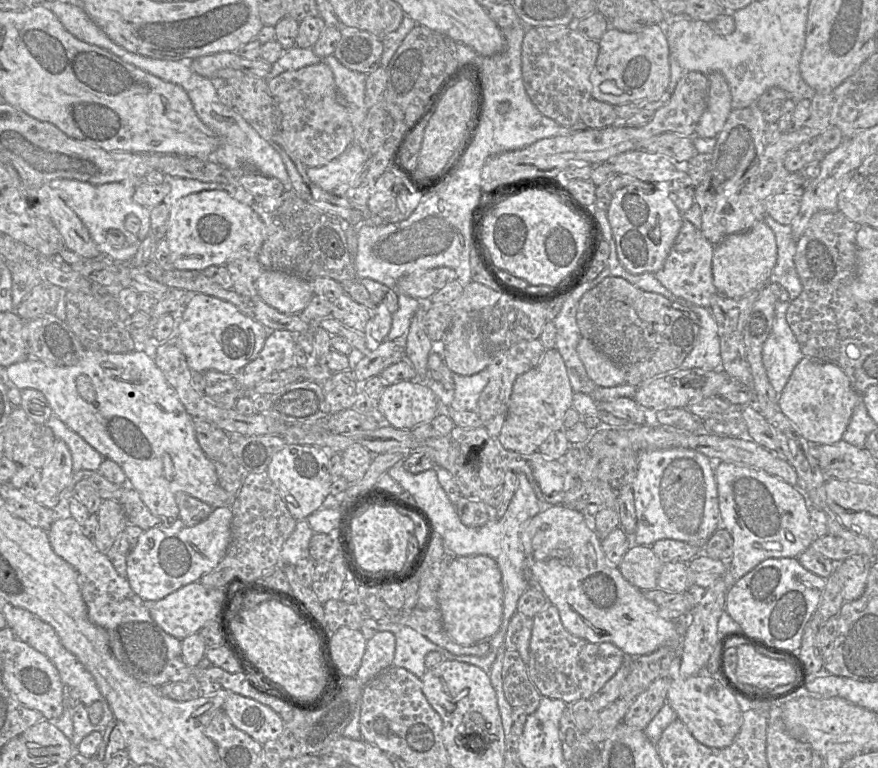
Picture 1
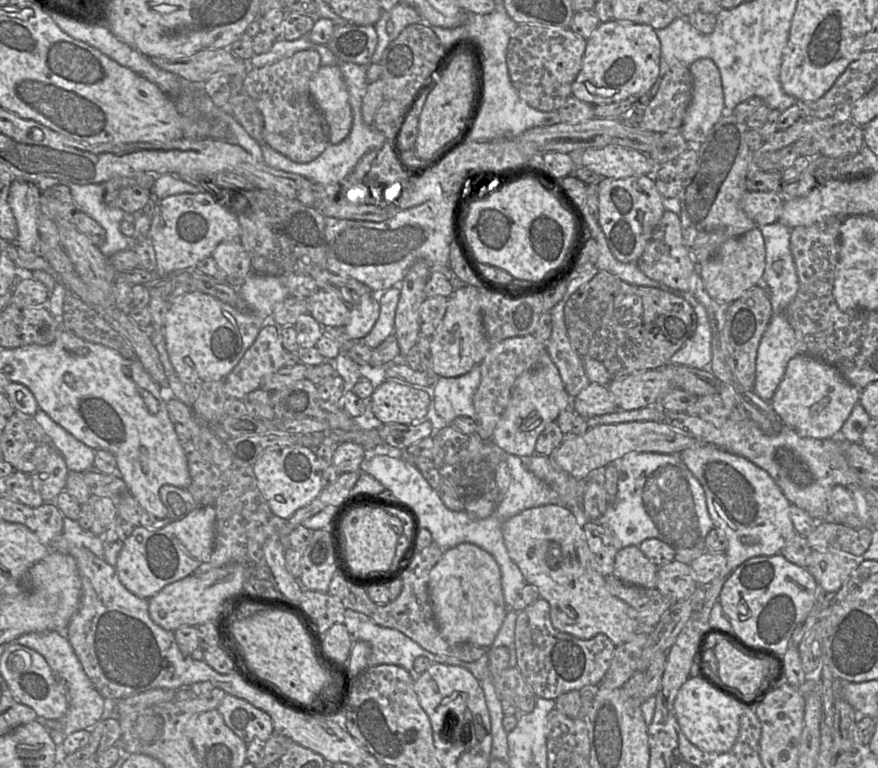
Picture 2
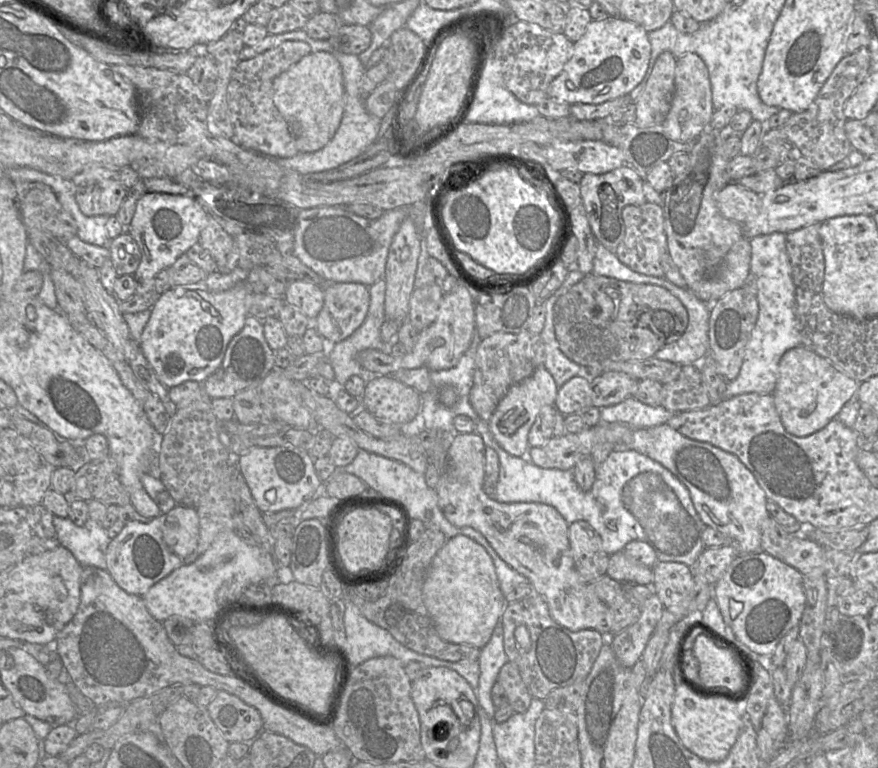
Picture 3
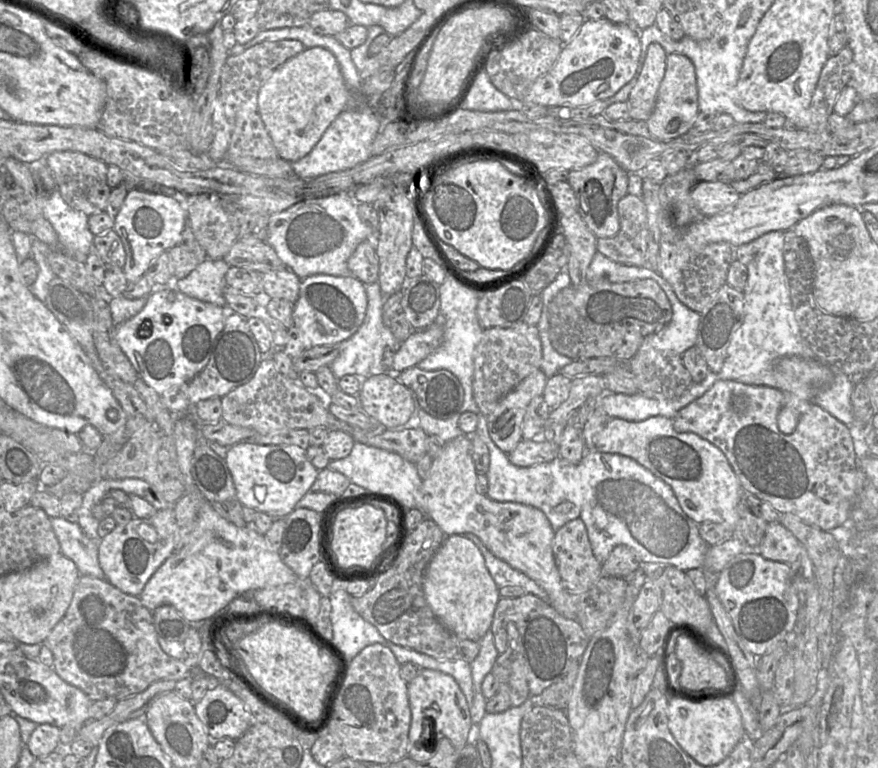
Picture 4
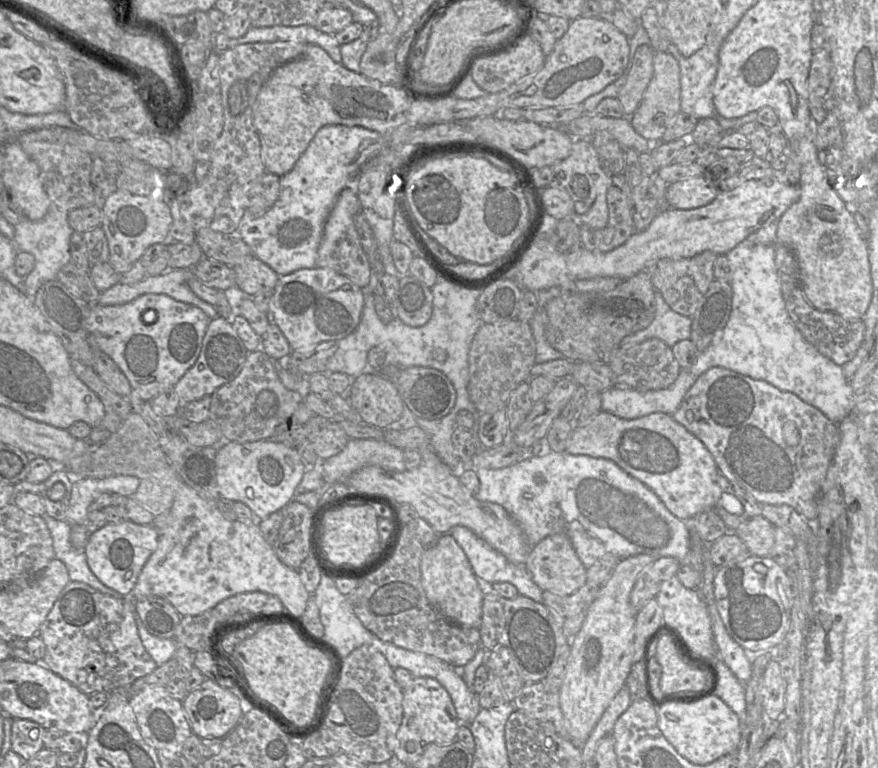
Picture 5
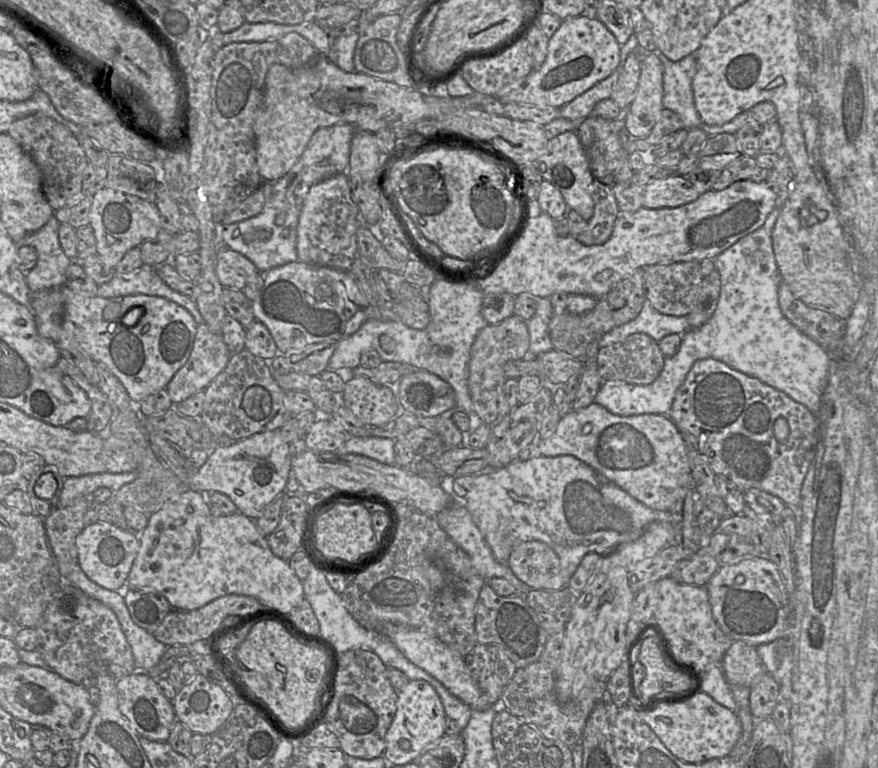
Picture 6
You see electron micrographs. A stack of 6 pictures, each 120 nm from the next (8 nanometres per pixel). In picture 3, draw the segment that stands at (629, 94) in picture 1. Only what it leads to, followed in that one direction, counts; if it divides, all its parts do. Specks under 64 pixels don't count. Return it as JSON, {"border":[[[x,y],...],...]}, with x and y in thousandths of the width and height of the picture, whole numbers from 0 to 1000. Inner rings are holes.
{"border":[[[691,22],[674,26],[665,44],[654,55],[653,70],[640,92],[624,112],[623,126],[641,132],[648,137],[656,134],[685,135],[716,122],[733,102],[741,74],[741,57],[738,42],[729,33],[707,22]]]}

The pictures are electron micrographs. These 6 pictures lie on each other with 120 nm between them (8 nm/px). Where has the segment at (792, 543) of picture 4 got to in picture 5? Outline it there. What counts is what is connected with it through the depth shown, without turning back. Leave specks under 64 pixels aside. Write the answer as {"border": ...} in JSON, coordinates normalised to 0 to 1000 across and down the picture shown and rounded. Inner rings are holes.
{"border":[[[868,672],[853,674],[836,694],[849,707],[853,720],[859,724],[878,724],[883,706],[883,686]]]}

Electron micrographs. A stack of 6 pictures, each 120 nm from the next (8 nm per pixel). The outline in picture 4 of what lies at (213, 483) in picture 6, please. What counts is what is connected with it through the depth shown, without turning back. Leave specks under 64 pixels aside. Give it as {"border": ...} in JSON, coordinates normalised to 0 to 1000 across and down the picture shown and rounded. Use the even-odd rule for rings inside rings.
{"border":[[[271,577],[260,583],[255,598],[263,616],[270,648],[277,660],[303,668],[312,676],[325,674],[337,663],[337,656],[353,639],[363,615],[351,599],[347,586],[335,579]]]}

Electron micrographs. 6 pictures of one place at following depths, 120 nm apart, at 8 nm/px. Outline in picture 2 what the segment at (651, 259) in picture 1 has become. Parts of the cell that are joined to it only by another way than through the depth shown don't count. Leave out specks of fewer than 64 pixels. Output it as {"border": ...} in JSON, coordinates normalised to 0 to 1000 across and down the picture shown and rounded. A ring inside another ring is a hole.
{"border":[[[719,229],[707,233],[686,232],[681,237],[681,290],[698,333],[710,342],[724,342],[733,328],[757,271],[755,255],[740,230]]]}

